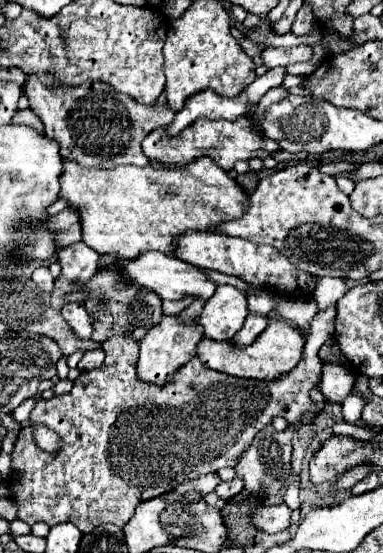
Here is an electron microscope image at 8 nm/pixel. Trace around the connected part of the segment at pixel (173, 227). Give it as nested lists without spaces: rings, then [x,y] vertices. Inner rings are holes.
[[[200,158],[186,166],[118,166],[118,168],[82,168],[74,160],[62,160],[64,172],[60,176],[60,194],[72,208],[76,208],[82,224],[82,242],[98,254],[118,254],[122,258],[134,258],[148,250],[172,252],[174,236],[186,230],[208,230],[212,224],[220,224],[242,216],[248,204],[248,196],[214,160]]]

